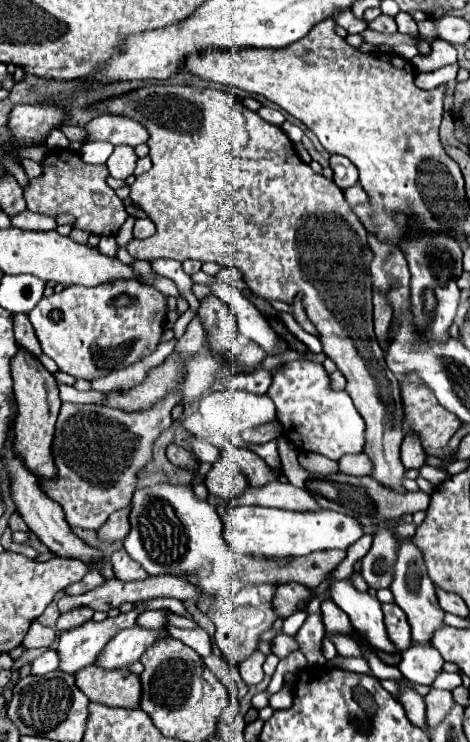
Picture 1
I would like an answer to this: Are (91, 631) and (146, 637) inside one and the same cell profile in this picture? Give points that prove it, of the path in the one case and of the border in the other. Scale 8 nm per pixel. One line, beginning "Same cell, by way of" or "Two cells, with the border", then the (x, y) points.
Two cells, with the border (94, 664), (100, 652), (103, 652), (104, 646), (120, 630), (132, 628), (132, 626), (136, 625)

